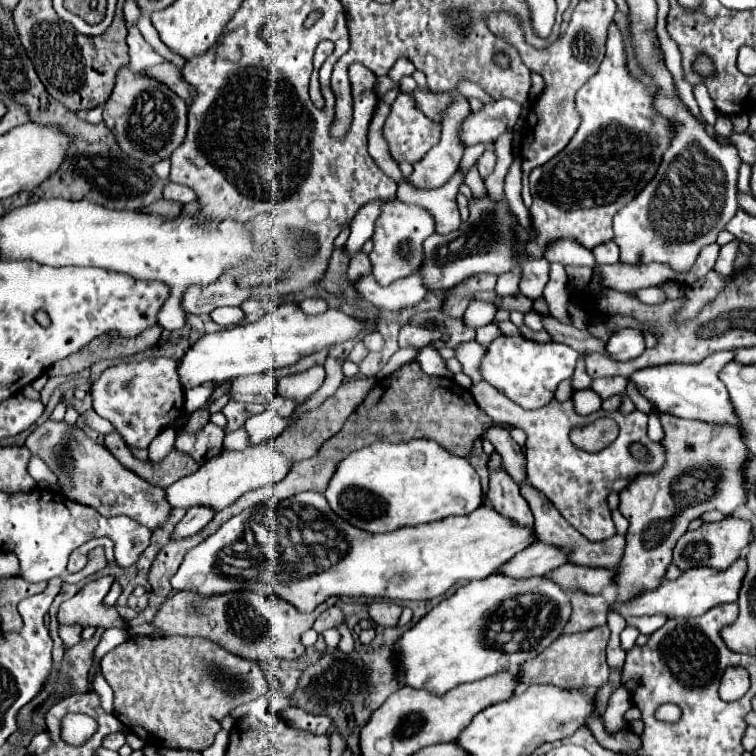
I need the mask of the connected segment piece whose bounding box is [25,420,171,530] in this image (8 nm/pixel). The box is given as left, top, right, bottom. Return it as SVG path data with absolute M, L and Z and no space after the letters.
M47 420L29 434L25 446L31 450L31 454L37 454L51 468L67 498L95 508L101 516L125 514L153 530L161 526L171 512L163 488L151 486L147 480L127 470L105 446L89 438L83 428L77 428L77 424Z

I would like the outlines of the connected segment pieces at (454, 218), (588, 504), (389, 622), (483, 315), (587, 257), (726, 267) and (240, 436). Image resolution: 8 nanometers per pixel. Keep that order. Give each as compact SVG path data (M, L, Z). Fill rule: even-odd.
M457 172L443 186L431 190L415 189L407 182L399 182L397 197L407 204L418 204L435 218L435 232L449 234L459 228L461 216L457 210L457 190L463 182L463 176Z
M487 382L473 384L471 394L475 396L475 402L489 418L501 418L505 424L519 426L521 430L525 430L525 434L529 434L527 442L525 442L525 456L527 456L527 464L529 464L525 482L529 486L533 486L535 490L543 492L547 496L547 500L561 512L561 516L591 542L607 540L615 534L611 512L607 508L607 496L611 492L621 492L635 474L655 472L655 470L659 470L659 466L663 466L663 446L659 446L659 442L649 440L647 414L643 414L639 410L635 410L627 416L623 416L619 412L607 414L603 410L597 410L595 414L589 414L587 418L579 418L573 412L571 400L559 402L553 398L547 406L543 406L539 410L525 410L519 404L511 402L505 394L499 394L499 390L495 390ZM603 416L611 418L619 424L619 436L613 444L609 444L601 452L589 454L589 452L577 448L569 440L569 434L573 428L581 428ZM633 442L641 442L647 448L647 456L649 456L647 460L639 460L629 452L629 446Z
M371 602L369 604L369 614L371 618L375 620L377 626L383 626L383 628L393 628L397 626L399 622L399 616L403 612L403 606L399 604L393 604L393 602Z
M471 302L463 314L463 322L477 330L485 324L489 324L493 320L493 314L495 314L495 306L489 304L489 302Z
M555 242L555 246L551 246L551 250L547 250L547 260L549 262L559 262L563 266L575 264L575 266L593 266L595 258L591 254L591 250L587 250L585 246L579 246L579 242Z
M733 240L733 242L729 242L721 248L717 264L715 264L717 272L721 272L721 274L733 272L733 262L735 262L735 256L737 256L737 248L739 248L739 240Z
M244 428L235 430L235 432L227 432L225 442L223 442L225 450L243 450L248 446L248 435Z

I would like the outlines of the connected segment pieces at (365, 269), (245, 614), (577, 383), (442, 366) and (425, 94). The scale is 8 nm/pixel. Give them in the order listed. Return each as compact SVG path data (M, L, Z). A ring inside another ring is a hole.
M359 250L359 252L351 258L351 264L349 264L349 270L347 270L349 282L351 282L351 278L357 278L359 274L369 274L369 272L371 272L369 256L367 256L363 250Z
M175 592L161 604L151 626L169 636L181 634L207 638L245 660L297 660L305 654L301 634L333 604L337 604L337 598L329 598L311 614L299 614L293 606L287 606L287 602L279 602L279 598L263 598L263 594L223 594L219 598L195 600L191 594Z
M581 354L581 356L579 356L577 366L575 366L575 372L573 372L573 378L571 378L573 388L577 388L577 390L591 386L591 376L589 376L587 370L585 370L585 358L587 358L587 354Z
M433 344L421 348L421 352L415 360L419 360L425 374L431 374L431 376L449 376L451 374L445 360L441 358L441 354L437 352L437 348Z
M414 90L411 94L407 94L417 102L417 108L423 110L425 114L429 114L433 120L441 122L441 110L443 110L443 106L445 106L445 100L449 100L445 94L443 94L443 98L435 96L435 92L430 90Z

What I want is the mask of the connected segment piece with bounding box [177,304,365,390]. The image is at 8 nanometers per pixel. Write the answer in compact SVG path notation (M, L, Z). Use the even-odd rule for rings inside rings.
M281 304L277 310L259 318L251 324L229 326L219 332L205 334L199 338L183 356L177 366L179 382L185 390L195 388L207 382L221 382L247 374L271 372L275 368L291 366L303 356L319 352L323 348L333 346L335 342L343 342L347 338L365 332L363 324L353 316L343 314L341 310L327 310L319 316L307 316L299 310L297 304Z

